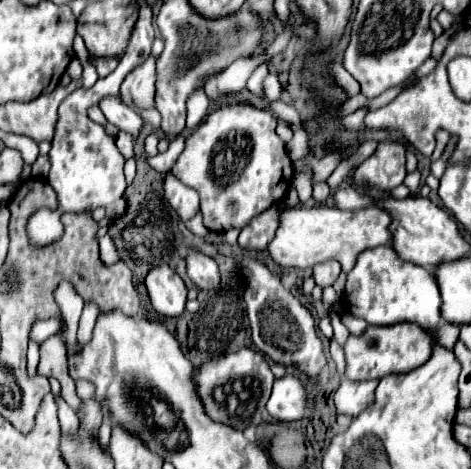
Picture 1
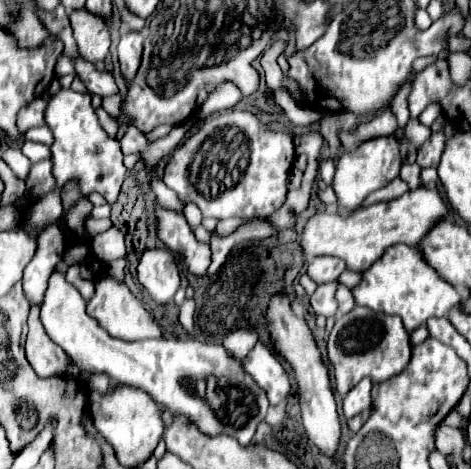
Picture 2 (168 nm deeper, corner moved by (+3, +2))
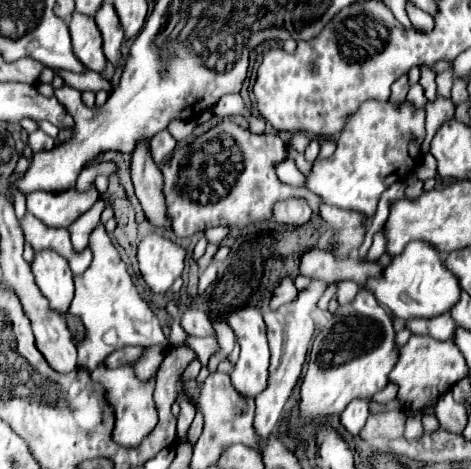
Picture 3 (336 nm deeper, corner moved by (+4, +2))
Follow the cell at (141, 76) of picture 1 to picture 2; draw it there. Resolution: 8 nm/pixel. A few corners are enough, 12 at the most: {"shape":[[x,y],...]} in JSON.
{"shape":[[125,32],[117,46],[121,74],[137,74],[143,32]]}

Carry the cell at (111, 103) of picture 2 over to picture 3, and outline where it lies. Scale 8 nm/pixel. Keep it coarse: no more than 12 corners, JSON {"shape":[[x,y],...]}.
{"shape":[[56,70],[66,84],[80,92],[114,88],[102,74],[88,70],[72,74]]}

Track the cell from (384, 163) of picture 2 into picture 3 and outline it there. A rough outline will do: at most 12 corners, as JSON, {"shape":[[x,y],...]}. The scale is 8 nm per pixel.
{"shape":[[368,100],[306,186],[374,216],[416,166],[424,110]]}

